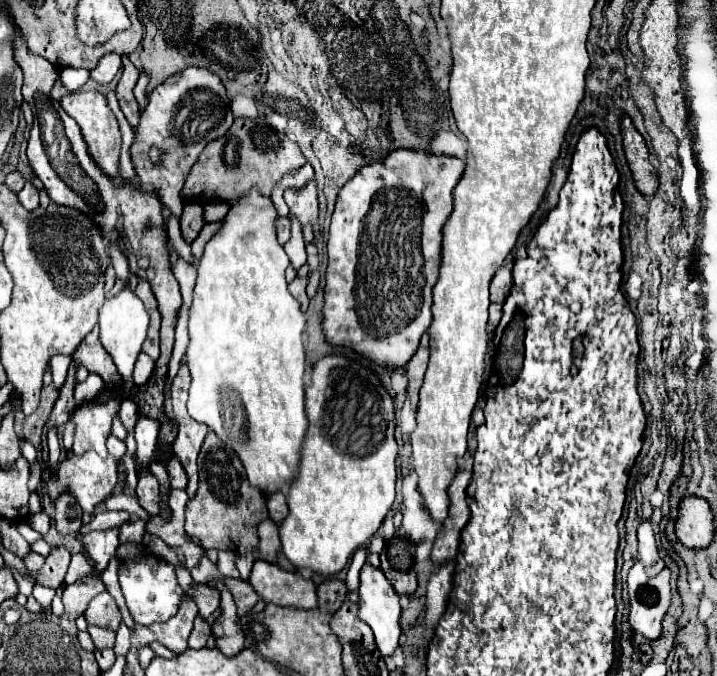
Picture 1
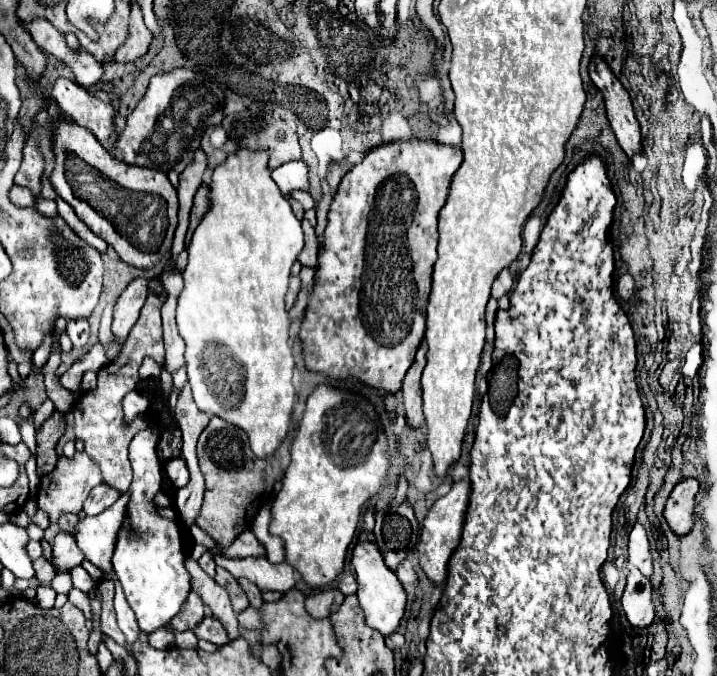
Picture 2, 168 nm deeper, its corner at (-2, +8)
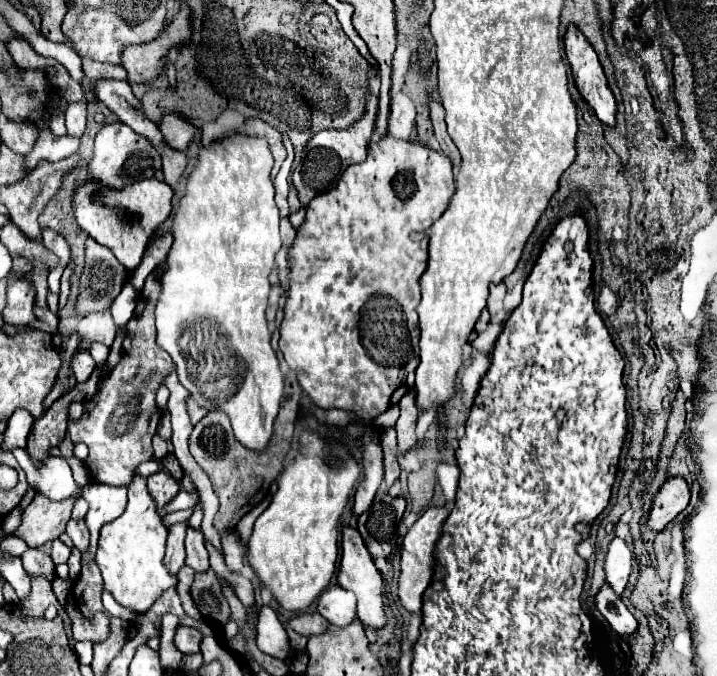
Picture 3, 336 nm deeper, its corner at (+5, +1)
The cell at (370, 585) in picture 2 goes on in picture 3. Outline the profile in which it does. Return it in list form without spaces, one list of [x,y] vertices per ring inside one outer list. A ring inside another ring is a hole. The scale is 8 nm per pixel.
[[[343,526],[341,548],[343,548],[343,552],[341,552],[341,568],[339,568],[339,574],[337,574],[337,584],[341,588],[349,588],[351,592],[355,592],[355,596],[357,596],[357,616],[363,624],[367,624],[371,630],[383,628],[385,626],[383,578],[381,578],[381,572],[375,568],[373,558],[367,552],[367,548],[361,540],[361,534],[351,526]]]

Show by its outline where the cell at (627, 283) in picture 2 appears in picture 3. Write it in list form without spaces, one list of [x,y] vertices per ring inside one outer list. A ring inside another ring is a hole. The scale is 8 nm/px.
[[[603,286],[603,288],[599,290],[597,310],[599,310],[601,314],[605,314],[605,316],[615,314],[615,310],[617,310],[617,298],[615,298],[615,294],[613,294],[607,286]]]

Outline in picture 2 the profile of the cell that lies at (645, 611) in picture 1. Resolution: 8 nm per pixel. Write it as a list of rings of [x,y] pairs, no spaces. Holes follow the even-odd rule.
[[[636,567],[630,569],[626,589],[622,595],[622,609],[634,627],[650,627],[654,621],[654,603],[652,603],[652,581],[644,577]]]

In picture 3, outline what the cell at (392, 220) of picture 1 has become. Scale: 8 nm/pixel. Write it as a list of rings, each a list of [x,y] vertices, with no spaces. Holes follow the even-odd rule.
[[[385,136],[377,142],[369,142],[367,148],[367,158],[359,164],[349,166],[343,174],[339,184],[329,190],[323,192],[321,196],[315,196],[309,206],[307,206],[307,216],[305,222],[297,228],[297,238],[295,244],[289,250],[289,298],[287,304],[283,308],[283,322],[281,322],[281,338],[279,338],[279,348],[289,364],[289,368],[295,372],[303,392],[307,392],[307,396],[313,400],[313,404],[317,404],[323,410],[331,410],[331,408],[341,408],[347,412],[353,412],[355,418],[353,422],[363,422],[365,424],[365,434],[361,436],[361,450],[363,450],[363,468],[365,468],[365,476],[361,480],[361,484],[355,490],[355,502],[353,502],[353,512],[355,516],[363,514],[369,504],[375,498],[375,492],[383,480],[383,448],[381,448],[381,438],[377,434],[377,430],[373,428],[373,420],[383,414],[389,406],[391,406],[391,396],[393,392],[407,382],[407,378],[415,372],[415,368],[419,366],[419,316],[415,314],[415,306],[421,300],[419,294],[419,278],[427,268],[427,240],[429,240],[429,230],[433,226],[435,220],[439,220],[443,216],[443,212],[449,206],[449,200],[455,192],[455,182],[453,182],[453,166],[451,160],[447,156],[443,156],[441,152],[431,150],[429,146],[421,146],[415,142],[405,142],[405,140],[397,140],[393,136]]]

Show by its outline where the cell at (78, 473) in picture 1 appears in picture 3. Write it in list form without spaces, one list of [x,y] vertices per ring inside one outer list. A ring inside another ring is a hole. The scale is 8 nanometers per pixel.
[[[35,494],[33,502],[23,510],[21,524],[13,536],[21,538],[29,548],[39,548],[57,540],[65,532],[65,524],[71,518],[73,498],[63,502],[51,502],[41,494]]]

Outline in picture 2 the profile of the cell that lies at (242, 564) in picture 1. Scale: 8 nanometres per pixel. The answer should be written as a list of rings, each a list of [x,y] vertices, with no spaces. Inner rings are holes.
[[[244,531],[242,535],[238,535],[238,539],[230,547],[218,545],[218,549],[226,557],[262,557],[264,555],[264,547],[260,545],[260,541],[254,537],[252,531]]]

